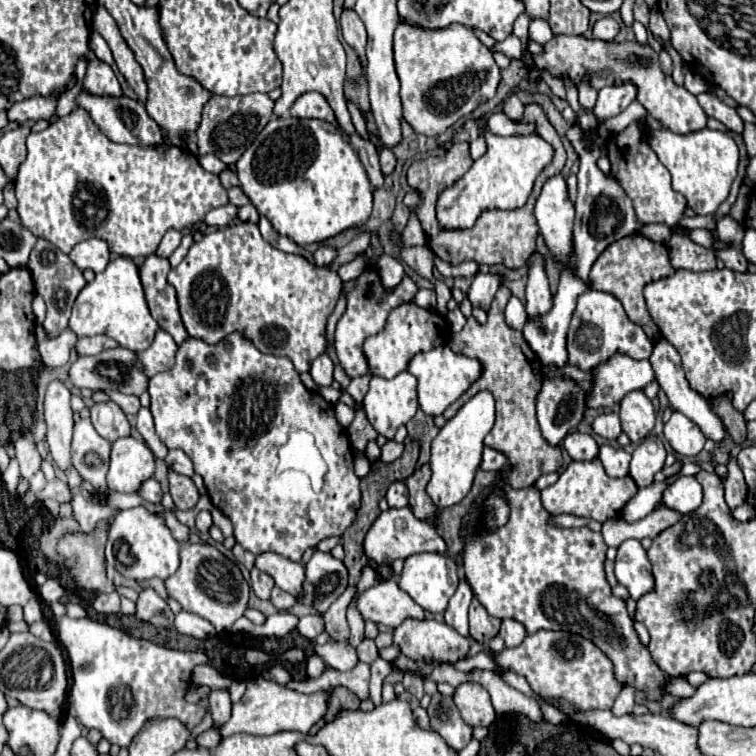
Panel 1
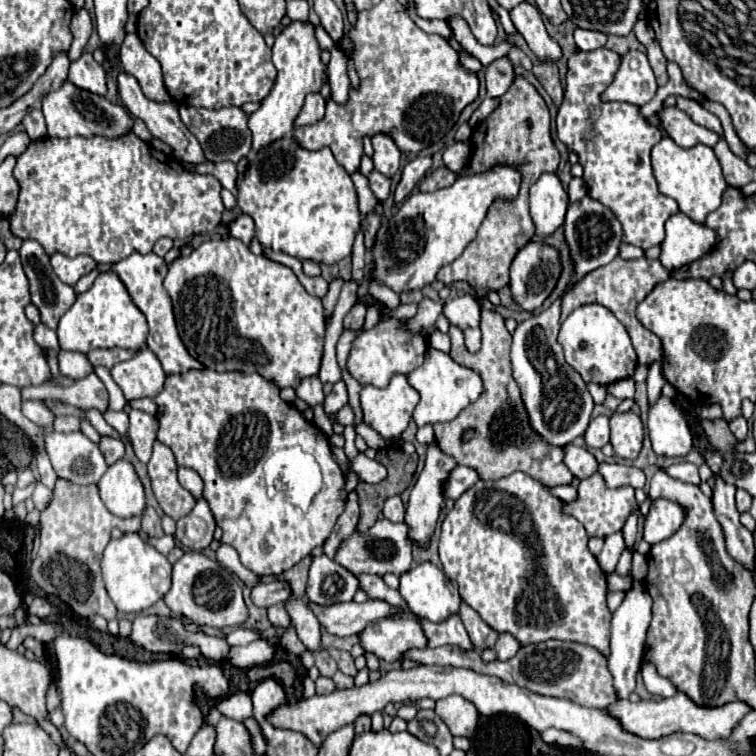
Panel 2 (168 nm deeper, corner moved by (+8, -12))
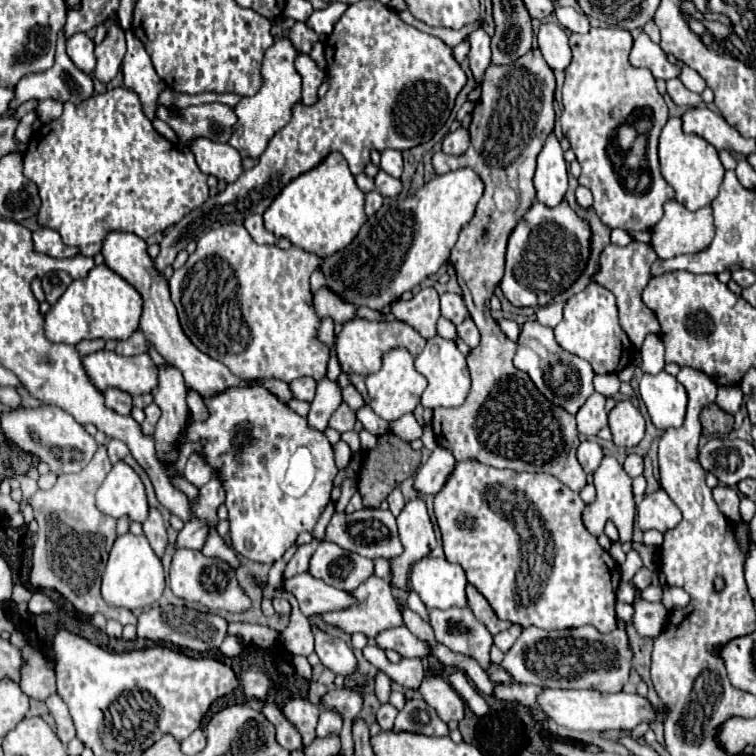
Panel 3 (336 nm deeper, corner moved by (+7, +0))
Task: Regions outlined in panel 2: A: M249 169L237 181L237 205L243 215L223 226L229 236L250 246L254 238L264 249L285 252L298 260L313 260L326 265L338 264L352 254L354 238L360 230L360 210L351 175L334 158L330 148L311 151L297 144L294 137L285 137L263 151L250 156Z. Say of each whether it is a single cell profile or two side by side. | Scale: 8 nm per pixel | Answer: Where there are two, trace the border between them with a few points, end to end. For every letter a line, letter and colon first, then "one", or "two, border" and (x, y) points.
A: two, border (243, 214), (247, 213), (253, 220), (255, 237)

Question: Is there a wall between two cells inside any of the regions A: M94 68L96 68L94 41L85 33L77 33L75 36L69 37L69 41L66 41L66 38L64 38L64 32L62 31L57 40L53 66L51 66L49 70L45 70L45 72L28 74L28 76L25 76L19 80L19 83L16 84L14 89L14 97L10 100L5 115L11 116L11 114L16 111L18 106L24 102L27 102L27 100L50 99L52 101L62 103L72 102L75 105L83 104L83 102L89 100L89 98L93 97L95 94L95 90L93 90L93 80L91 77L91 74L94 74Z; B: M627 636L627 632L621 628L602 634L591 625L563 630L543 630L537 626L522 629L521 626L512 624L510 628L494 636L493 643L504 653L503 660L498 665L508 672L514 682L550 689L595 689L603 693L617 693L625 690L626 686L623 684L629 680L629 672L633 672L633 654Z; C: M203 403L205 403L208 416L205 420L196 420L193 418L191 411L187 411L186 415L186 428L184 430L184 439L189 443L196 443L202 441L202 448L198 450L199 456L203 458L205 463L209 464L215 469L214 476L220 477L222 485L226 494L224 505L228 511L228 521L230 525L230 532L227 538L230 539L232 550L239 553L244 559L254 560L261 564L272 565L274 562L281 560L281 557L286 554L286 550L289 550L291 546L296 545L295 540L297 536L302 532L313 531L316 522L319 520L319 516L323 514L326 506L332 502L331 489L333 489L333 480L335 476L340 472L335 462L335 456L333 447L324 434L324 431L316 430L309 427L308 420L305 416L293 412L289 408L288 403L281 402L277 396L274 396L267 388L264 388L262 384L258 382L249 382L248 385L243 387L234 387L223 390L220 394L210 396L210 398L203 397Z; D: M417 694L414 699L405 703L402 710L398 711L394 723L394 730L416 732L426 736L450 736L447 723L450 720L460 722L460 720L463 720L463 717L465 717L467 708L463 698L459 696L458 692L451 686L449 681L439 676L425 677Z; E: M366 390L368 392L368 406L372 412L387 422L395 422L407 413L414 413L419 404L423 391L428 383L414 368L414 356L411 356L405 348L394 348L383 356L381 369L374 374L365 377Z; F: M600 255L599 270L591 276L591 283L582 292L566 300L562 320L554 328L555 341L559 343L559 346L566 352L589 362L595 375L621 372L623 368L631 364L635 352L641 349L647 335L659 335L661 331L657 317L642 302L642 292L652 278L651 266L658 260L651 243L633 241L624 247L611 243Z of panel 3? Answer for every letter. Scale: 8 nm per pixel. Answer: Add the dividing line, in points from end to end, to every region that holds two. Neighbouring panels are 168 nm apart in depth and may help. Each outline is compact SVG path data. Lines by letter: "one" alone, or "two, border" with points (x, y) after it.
A: two, border (66, 41), (65, 53), (81, 70), (90, 75)
B: two, border (522, 629), (510, 647), (503, 652)
C: one
D: two, border (418, 695), (433, 709), (446, 723)
E: one
F: two, border (591, 281), (606, 287), (614, 295), (620, 327), (626, 333), (635, 351)

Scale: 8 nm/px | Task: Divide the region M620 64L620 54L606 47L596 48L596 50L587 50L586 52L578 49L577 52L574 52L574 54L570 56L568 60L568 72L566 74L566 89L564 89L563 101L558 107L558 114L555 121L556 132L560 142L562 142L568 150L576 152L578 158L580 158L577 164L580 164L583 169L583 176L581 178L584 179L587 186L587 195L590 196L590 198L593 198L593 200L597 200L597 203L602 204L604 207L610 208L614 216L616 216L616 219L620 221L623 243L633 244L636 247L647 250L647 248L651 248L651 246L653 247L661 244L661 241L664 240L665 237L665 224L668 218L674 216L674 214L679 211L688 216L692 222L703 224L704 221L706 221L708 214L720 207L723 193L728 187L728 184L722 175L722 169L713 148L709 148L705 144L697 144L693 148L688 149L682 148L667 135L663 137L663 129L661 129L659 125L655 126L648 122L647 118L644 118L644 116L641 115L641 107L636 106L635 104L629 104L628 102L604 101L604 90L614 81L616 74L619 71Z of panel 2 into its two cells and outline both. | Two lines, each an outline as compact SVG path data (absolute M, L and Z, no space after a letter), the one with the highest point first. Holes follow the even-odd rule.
M606 47L596 48L596 50L587 50L586 52L578 49L577 52L574 52L574 54L570 56L568 60L568 72L566 74L566 89L564 89L563 101L558 107L558 114L555 121L556 132L560 142L562 142L562 144L564 144L568 150L576 152L578 158L580 158L577 164L580 164L581 168L583 169L583 176L581 178L584 179L587 186L587 195L590 196L590 198L593 198L593 200L597 200L597 203L602 204L604 207L610 208L614 216L616 216L616 219L620 221L623 243L633 244L636 247L647 250L647 248L651 248L651 246L653 247L661 244L661 241L664 240L665 224L670 216L674 216L674 214L679 212L679 207L674 199L660 193L656 178L654 178L653 168L651 166L652 147L654 147L655 144L658 144L660 139L662 139L663 129L661 129L659 125L655 126L654 124L648 122L647 118L644 118L644 116L641 115L641 107L636 106L635 104L629 104L628 102L604 101L603 99L604 90L606 90L606 88L612 84L612 81L614 81L616 74L619 71L620 64L620 54Z
M667 135L652 147L651 166L658 190L664 196L674 199L679 211L692 222L703 224L708 214L720 207L723 193L728 187L716 153L705 144L693 148L682 148Z

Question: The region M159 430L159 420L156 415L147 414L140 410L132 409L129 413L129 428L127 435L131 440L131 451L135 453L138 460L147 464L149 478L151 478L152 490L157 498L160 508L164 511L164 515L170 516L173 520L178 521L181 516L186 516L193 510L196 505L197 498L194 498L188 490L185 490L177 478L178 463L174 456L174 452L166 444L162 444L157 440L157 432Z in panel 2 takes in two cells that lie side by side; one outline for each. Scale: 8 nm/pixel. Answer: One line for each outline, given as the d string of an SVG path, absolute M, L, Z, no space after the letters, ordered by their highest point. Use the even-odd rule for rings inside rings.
M132 409L129 413L129 428L127 435L131 440L131 451L138 460L147 464L152 457L153 444L157 440L159 420L156 415L147 414L140 410Z
M159 440L154 441L153 453L147 462L152 490L164 515L178 521L193 510L197 498L185 490L177 478L178 463L174 452Z

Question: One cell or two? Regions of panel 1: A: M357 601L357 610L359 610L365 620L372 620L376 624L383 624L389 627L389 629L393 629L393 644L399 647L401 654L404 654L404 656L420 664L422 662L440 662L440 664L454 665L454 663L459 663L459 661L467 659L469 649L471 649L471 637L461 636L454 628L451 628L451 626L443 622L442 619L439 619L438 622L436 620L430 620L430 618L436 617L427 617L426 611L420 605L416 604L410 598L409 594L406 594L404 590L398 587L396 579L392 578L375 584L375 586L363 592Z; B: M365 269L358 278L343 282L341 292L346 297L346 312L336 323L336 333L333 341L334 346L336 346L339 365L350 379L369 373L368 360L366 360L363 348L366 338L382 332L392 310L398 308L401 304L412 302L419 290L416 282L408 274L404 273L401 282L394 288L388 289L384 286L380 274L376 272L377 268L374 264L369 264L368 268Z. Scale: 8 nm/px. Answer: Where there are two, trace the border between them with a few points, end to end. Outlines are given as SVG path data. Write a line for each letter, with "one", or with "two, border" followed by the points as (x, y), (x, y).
A: two, border (426, 617), (423, 619), (408, 617), (393, 629)
B: one

